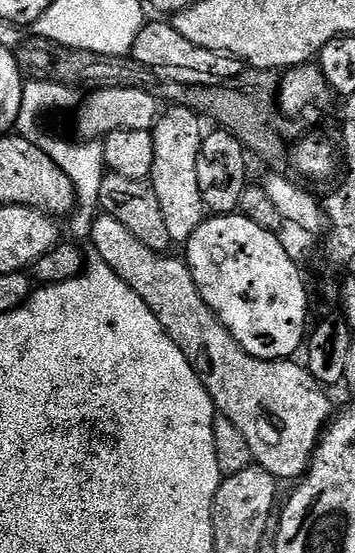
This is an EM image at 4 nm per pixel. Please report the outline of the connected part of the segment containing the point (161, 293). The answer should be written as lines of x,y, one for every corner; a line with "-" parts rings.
108,214
101,218
90,231
93,254
102,259
156,317
162,332
188,361
214,404
215,412
233,426
249,458
251,455
254,458
251,460
276,481
301,480
314,458
314,449
324,428
332,419
330,403
321,395
323,392
307,382
303,368
299,364
297,367
294,361
253,359
242,354
223,331
221,323
207,311
181,258
161,259
161,254
145,247
118,219

